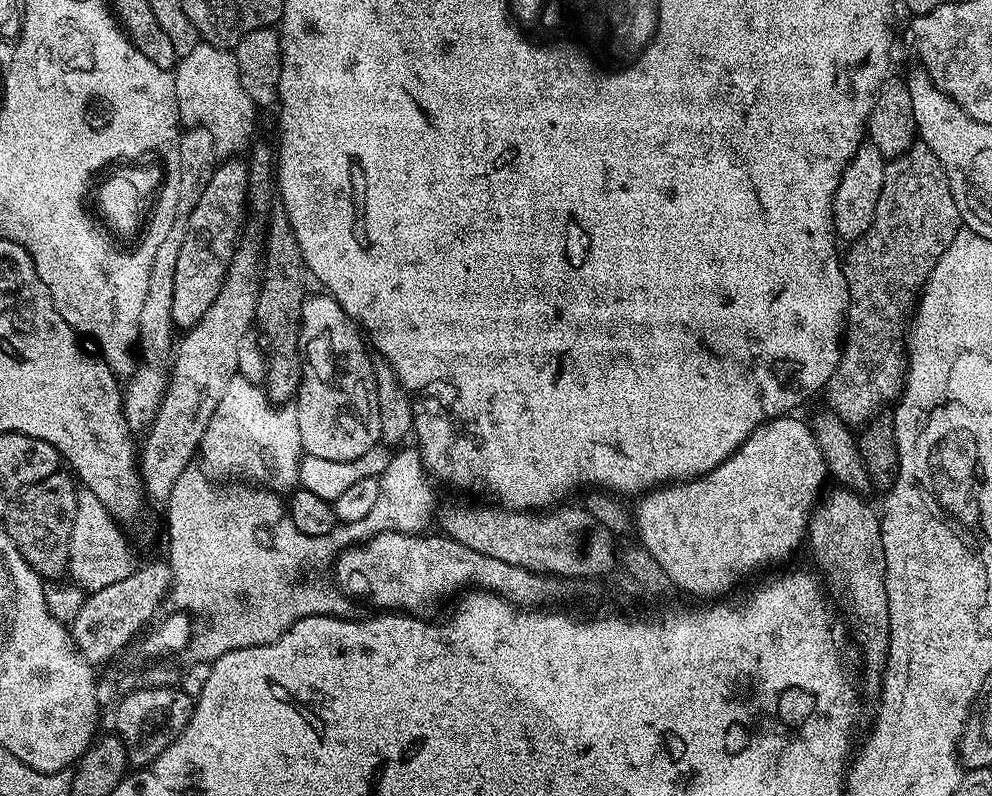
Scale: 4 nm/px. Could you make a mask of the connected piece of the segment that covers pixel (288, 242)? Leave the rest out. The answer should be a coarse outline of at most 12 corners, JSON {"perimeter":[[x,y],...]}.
{"perimeter":[[283,207],[262,243],[256,324],[268,353],[262,387],[295,401],[306,269]]}

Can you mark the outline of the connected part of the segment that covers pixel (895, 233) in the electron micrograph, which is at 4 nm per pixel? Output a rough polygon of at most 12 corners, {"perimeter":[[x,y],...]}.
{"perimeter":[[923,142],[885,163],[843,257],[822,396],[849,426],[895,401],[906,325],[962,227]]}

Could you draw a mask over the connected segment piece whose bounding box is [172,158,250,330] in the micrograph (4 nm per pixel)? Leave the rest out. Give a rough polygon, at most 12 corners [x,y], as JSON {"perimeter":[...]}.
{"perimeter":[[217,163],[174,270],[172,323],[218,298],[249,211],[247,163]]}

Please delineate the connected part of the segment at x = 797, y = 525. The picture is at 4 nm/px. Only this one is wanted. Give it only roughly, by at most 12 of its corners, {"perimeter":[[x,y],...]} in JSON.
{"perimeter":[[795,415],[643,493],[675,587],[723,597],[799,550],[830,473]]}

